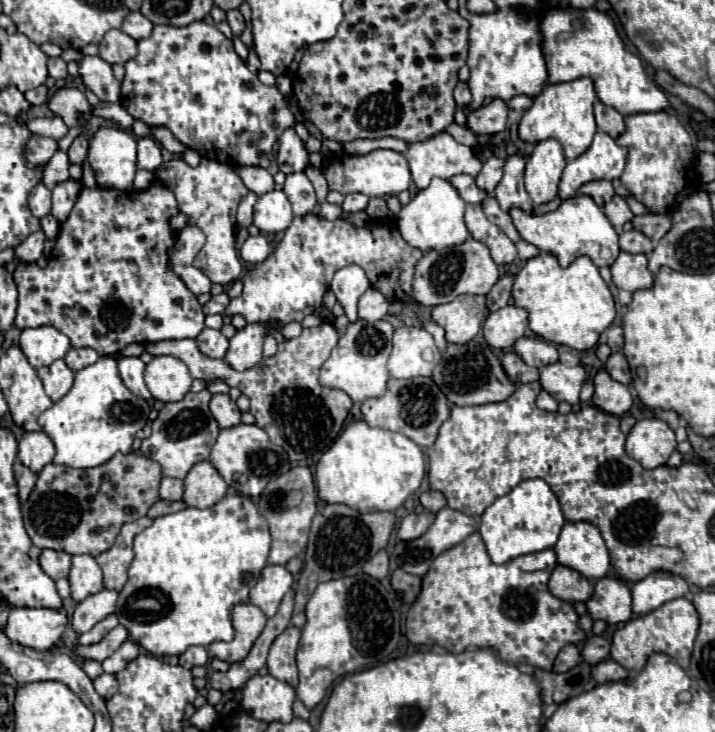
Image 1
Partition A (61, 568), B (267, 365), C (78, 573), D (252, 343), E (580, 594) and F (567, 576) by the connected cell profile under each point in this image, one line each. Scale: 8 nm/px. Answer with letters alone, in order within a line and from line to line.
A
B
C
D
E F

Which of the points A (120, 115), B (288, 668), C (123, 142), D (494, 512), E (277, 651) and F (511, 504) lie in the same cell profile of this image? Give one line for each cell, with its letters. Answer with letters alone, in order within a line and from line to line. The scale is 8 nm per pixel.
A
B E
C
D F

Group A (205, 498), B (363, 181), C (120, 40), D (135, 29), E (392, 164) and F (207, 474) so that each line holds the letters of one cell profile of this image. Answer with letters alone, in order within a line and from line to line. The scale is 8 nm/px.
A F
B E
C
D

